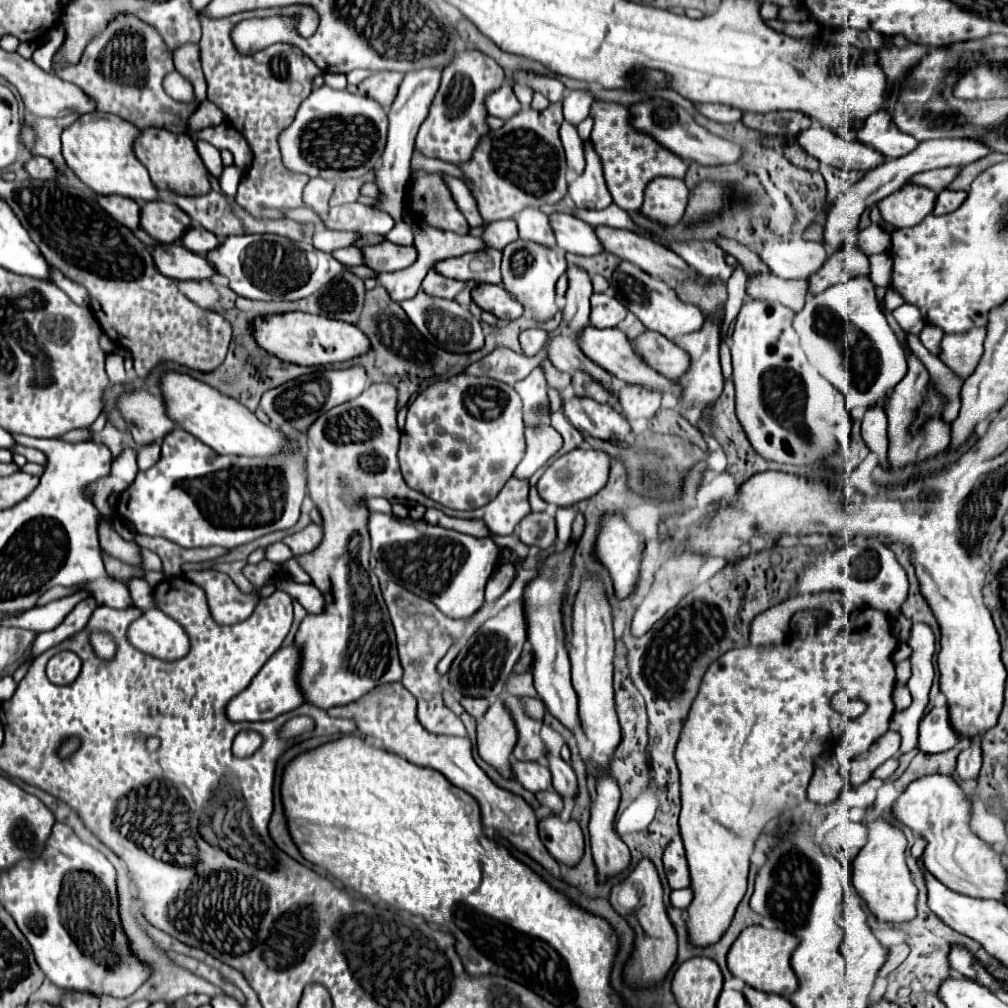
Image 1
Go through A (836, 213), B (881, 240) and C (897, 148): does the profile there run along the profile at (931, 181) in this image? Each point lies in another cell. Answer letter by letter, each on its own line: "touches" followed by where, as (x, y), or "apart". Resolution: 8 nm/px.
A: touches (935, 168)
B: apart
C: apart

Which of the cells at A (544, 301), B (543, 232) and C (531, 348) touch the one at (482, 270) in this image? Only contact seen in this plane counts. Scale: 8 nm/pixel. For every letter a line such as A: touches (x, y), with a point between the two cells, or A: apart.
A: touches (499, 267)
B: apart
C: apart

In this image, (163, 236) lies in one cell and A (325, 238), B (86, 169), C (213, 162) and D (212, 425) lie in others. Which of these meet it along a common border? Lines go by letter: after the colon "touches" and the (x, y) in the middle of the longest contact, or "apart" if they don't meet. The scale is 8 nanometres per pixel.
A: apart
B: touches (149, 200)
C: apart
D: apart

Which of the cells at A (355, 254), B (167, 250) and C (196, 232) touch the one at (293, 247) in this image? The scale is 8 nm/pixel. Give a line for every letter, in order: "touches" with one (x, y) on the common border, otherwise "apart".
A: touches (337, 260)
B: touches (210, 264)
C: touches (213, 248)

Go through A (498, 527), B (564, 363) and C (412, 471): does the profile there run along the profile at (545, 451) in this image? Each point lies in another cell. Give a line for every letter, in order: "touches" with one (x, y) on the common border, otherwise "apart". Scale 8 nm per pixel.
A: touches (520, 477)
B: apart
C: touches (524, 451)

